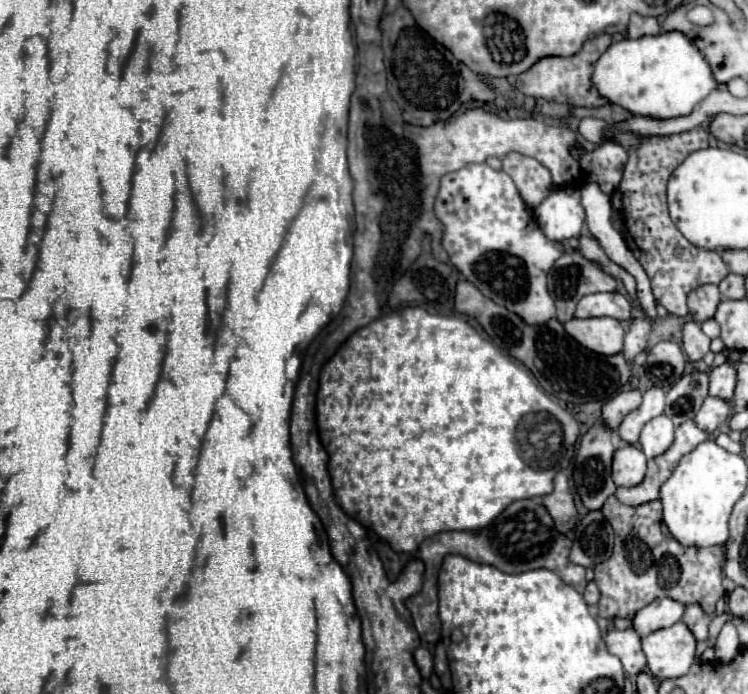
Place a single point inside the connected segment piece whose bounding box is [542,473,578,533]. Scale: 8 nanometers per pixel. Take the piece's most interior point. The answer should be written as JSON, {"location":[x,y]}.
{"location":[560,505]}

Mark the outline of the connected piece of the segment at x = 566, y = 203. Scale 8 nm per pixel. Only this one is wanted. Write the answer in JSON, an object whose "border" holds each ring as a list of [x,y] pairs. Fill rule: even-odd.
{"border":[[[556,187],[536,207],[534,213],[540,229],[552,241],[566,241],[578,237],[586,219],[578,187]]]}

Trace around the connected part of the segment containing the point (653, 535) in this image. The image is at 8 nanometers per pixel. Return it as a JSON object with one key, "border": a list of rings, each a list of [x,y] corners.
{"border":[[[612,495],[604,503],[602,513],[614,529],[616,545],[608,563],[594,567],[594,583],[602,593],[598,603],[600,617],[610,621],[614,617],[632,619],[638,609],[650,605],[660,597],[672,597],[682,603],[698,603],[708,615],[714,613],[714,605],[724,593],[722,565],[726,561],[726,555],[722,545],[706,549],[682,547],[662,523],[660,501],[628,507],[624,503],[618,503],[618,499]]]}

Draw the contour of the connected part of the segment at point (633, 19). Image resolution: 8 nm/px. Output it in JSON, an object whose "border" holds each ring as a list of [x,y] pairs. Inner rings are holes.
{"border":[[[638,13],[630,15],[630,25],[628,25],[630,39],[638,39],[644,35],[658,35],[658,33],[660,33],[660,25],[654,17],[642,17]]]}

